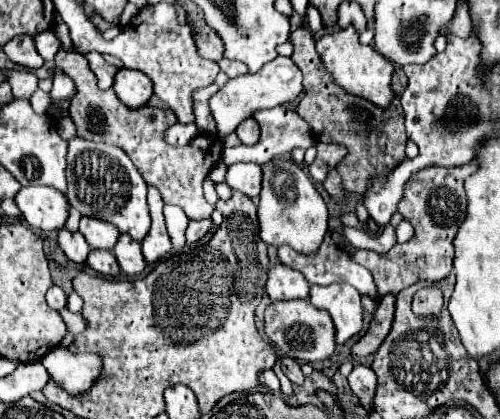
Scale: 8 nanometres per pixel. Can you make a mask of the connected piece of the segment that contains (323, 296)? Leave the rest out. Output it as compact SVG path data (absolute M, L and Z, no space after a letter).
M313 285L309 299L315 307L327 309L337 329L337 343L345 343L363 327L361 297L355 287L349 285Z

